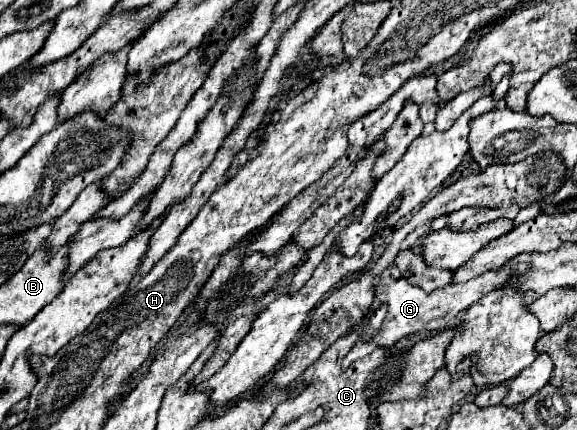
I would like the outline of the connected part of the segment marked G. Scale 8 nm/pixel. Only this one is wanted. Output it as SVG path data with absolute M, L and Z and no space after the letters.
M509 263L509 265L505 265L505 267L497 269L497 271L483 273L479 277L473 277L473 279L465 281L465 283L451 283L451 285L447 285L443 289L437 289L437 291L431 291L431 293L425 293L423 289L409 285L403 277L401 279L393 279L391 275L383 275L379 279L379 283L375 285L375 301L373 301L373 305L367 311L367 315L365 315L363 321L367 321L367 317L373 313L375 305L379 305L379 303L387 303L389 305L387 317L385 317L381 329L377 331L377 335L373 335L369 341L363 341L361 339L361 341L355 343L355 347L347 353L347 357L343 361L343 367L347 369L353 361L369 355L375 347L391 347L399 339L403 339L403 337L407 337L411 333L419 333L419 331L441 331L441 329L445 329L449 325L449 321L455 319L461 311L465 311L469 305L477 303L485 293L489 293L489 291L493 291L497 287L503 287L513 275L515 275L513 273L513 265Z

